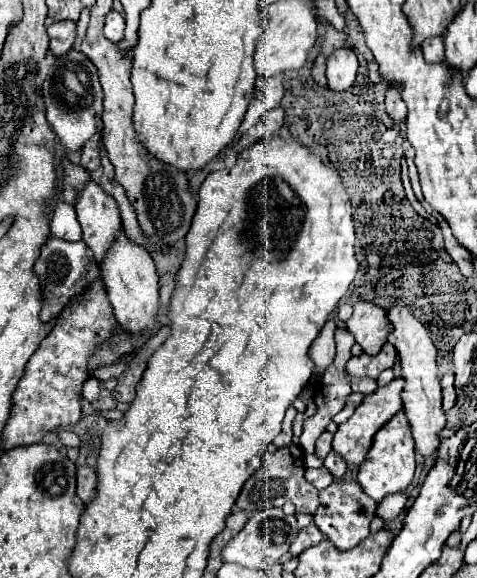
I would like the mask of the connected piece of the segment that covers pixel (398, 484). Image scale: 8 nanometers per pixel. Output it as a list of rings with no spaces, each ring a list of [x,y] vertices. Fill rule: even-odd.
[[[402,410],[386,426],[382,426],[378,434],[374,434],[374,442],[366,454],[366,460],[360,464],[360,470],[358,470],[358,484],[372,500],[376,500],[376,504],[380,504],[384,496],[406,490],[406,486],[414,478],[414,468],[416,468],[414,440],[410,434],[410,422]]]

